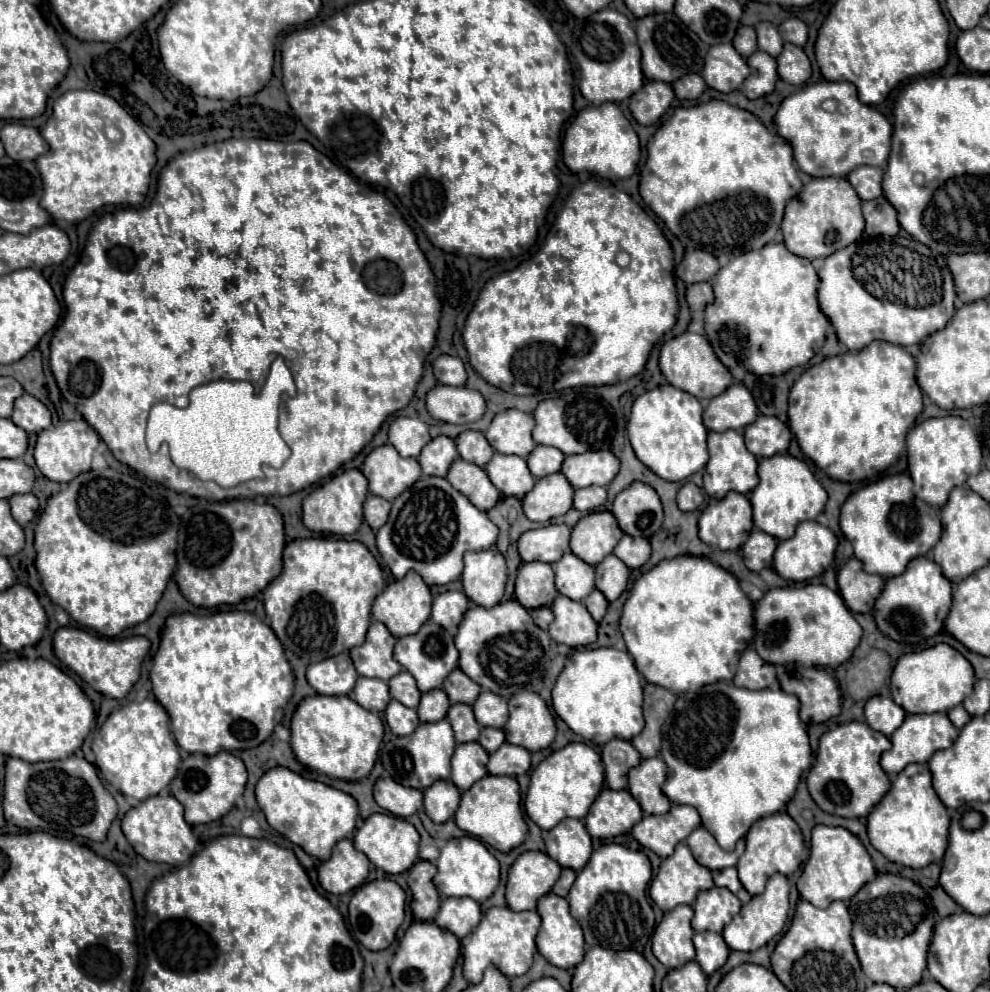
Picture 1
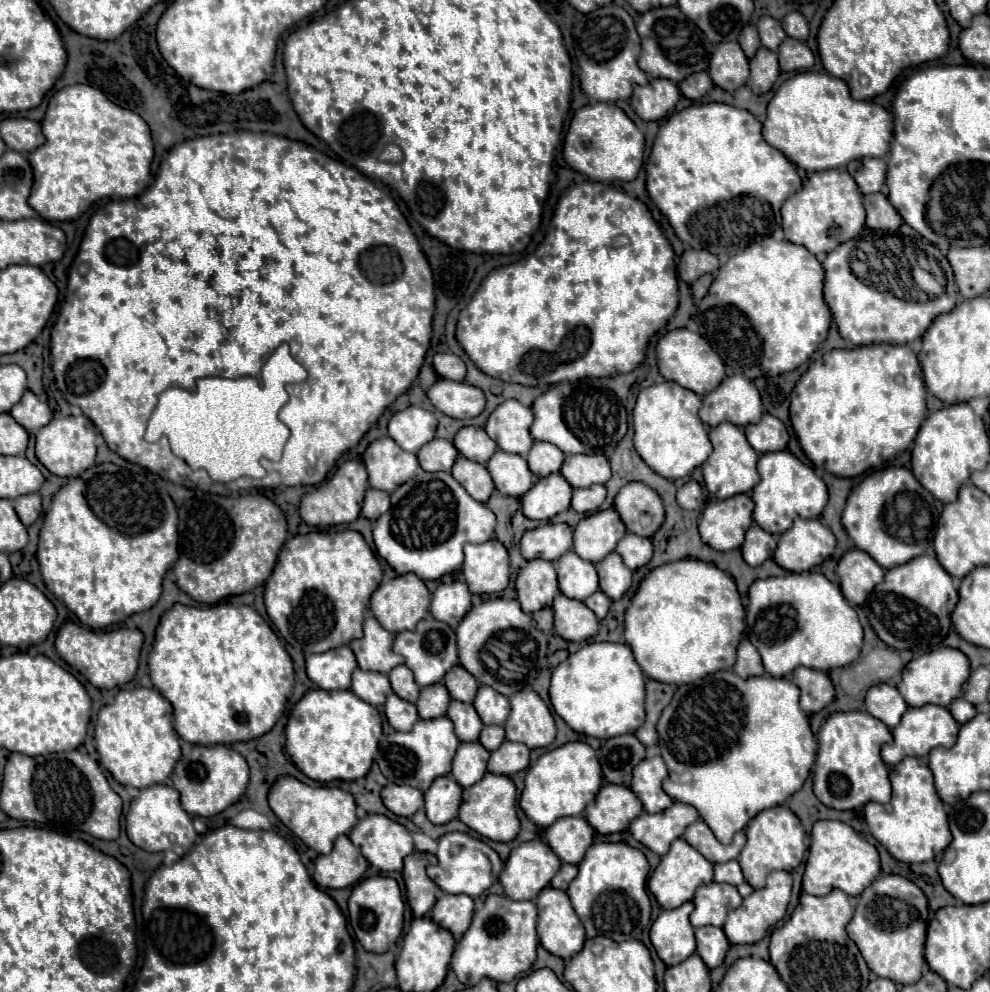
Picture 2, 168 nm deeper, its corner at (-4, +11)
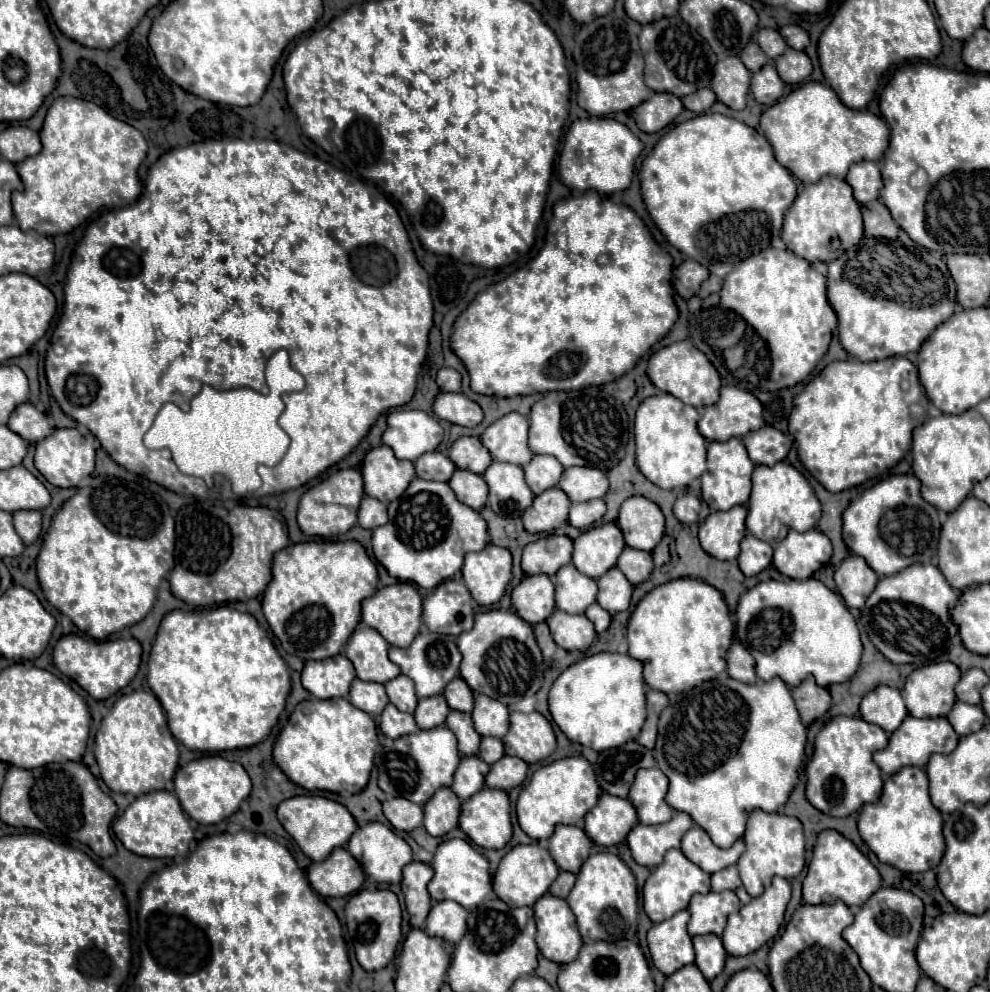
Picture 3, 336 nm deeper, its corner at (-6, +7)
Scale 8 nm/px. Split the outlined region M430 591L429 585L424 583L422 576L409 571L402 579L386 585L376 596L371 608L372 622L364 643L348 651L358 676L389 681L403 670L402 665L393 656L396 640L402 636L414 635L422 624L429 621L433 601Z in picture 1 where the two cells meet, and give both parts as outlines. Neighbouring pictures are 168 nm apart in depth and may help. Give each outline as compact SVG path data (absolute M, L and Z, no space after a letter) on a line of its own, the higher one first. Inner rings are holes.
M409 571L402 579L394 580L386 585L384 590L376 596L371 608L371 618L384 624L394 638L414 635L422 624L429 621L433 601L430 591L429 585L424 583L422 576Z
M372 620L364 643L349 650L358 676L389 681L403 667L394 659L394 638L380 621Z

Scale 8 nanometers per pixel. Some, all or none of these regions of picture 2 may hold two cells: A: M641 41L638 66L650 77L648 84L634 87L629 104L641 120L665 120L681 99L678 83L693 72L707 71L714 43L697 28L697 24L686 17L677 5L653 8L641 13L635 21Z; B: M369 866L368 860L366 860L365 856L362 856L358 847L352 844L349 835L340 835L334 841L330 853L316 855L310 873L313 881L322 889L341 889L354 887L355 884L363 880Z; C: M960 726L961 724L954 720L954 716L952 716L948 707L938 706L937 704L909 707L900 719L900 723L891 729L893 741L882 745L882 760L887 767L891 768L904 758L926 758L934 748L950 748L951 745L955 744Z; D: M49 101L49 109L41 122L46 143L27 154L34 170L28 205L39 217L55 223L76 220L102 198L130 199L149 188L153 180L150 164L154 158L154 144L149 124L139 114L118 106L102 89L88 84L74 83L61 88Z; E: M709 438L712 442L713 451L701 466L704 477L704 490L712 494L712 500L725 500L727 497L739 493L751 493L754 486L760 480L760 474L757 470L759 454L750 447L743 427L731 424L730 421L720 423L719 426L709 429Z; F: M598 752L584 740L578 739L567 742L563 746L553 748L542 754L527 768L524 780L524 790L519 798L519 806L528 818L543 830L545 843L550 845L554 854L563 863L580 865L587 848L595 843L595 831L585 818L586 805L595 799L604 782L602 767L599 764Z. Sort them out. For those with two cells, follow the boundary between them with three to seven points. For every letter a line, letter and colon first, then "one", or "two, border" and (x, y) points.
A: two, border (650, 78), (666, 77), (677, 83)
B: one
C: one
D: one
E: one
F: two, border (583, 814), (556, 819), (543, 830)

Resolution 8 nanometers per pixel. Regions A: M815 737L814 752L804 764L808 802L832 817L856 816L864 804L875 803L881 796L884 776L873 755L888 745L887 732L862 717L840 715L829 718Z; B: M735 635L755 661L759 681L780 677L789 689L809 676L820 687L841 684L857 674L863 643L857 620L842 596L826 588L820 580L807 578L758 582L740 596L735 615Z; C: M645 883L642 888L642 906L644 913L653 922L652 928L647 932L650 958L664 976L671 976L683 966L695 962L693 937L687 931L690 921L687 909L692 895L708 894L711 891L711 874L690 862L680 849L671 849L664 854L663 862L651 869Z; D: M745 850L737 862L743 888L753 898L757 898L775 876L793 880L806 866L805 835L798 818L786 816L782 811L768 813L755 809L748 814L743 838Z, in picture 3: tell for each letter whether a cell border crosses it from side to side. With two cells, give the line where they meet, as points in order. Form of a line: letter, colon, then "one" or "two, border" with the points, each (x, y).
A: one
B: one
C: two, border (686, 910), (680, 909), (670, 917), (653, 924)
D: one

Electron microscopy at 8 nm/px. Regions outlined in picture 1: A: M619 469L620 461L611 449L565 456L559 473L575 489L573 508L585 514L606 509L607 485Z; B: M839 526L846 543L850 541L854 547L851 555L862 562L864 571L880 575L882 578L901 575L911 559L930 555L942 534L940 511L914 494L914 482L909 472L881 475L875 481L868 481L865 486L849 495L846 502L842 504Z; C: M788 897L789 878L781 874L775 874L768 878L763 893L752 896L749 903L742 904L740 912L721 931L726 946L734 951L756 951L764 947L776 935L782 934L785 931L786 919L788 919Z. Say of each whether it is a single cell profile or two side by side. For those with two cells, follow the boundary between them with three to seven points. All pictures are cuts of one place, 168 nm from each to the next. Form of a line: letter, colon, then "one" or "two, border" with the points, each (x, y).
A: two, border (606, 488), (590, 485), (575, 490)
B: one
C: one

